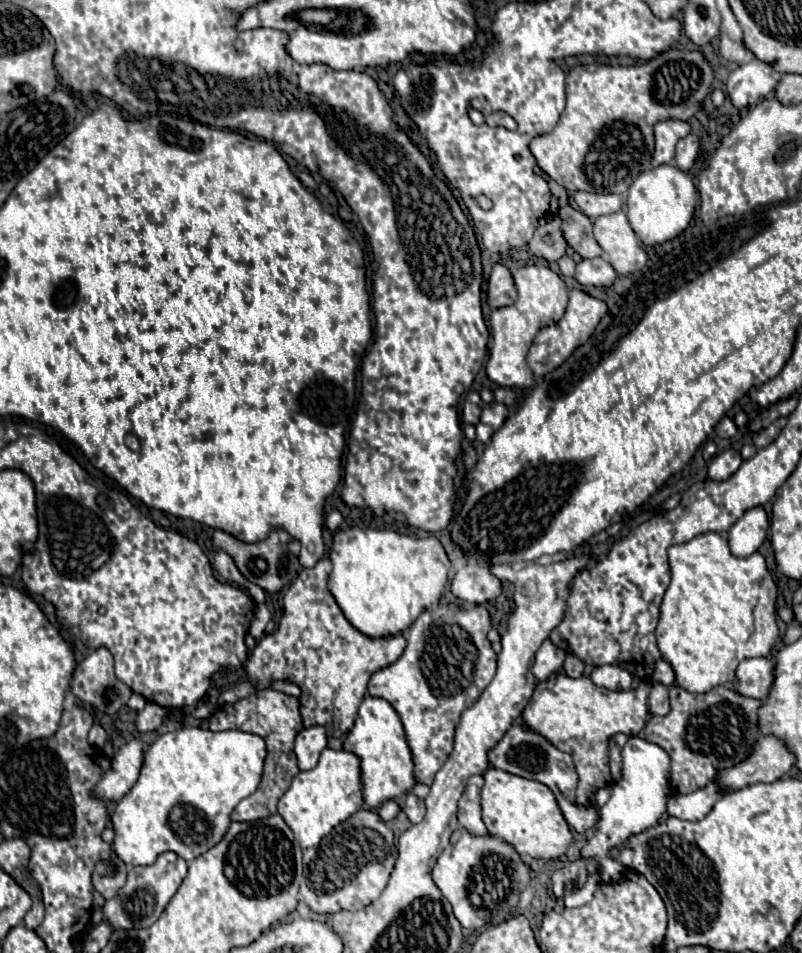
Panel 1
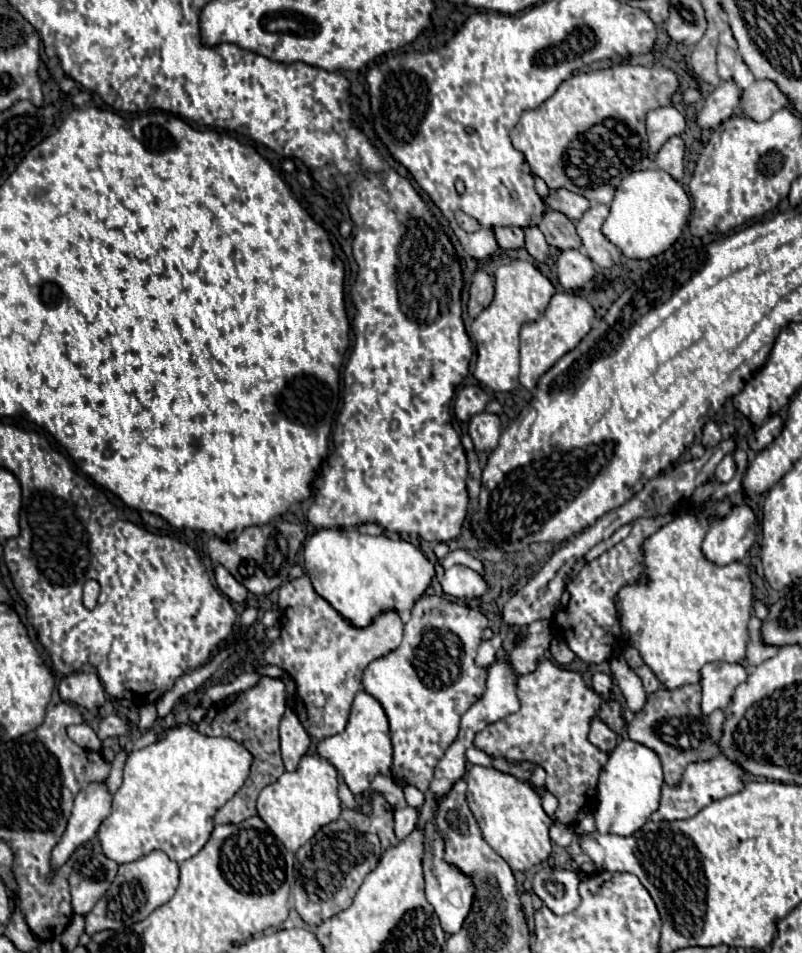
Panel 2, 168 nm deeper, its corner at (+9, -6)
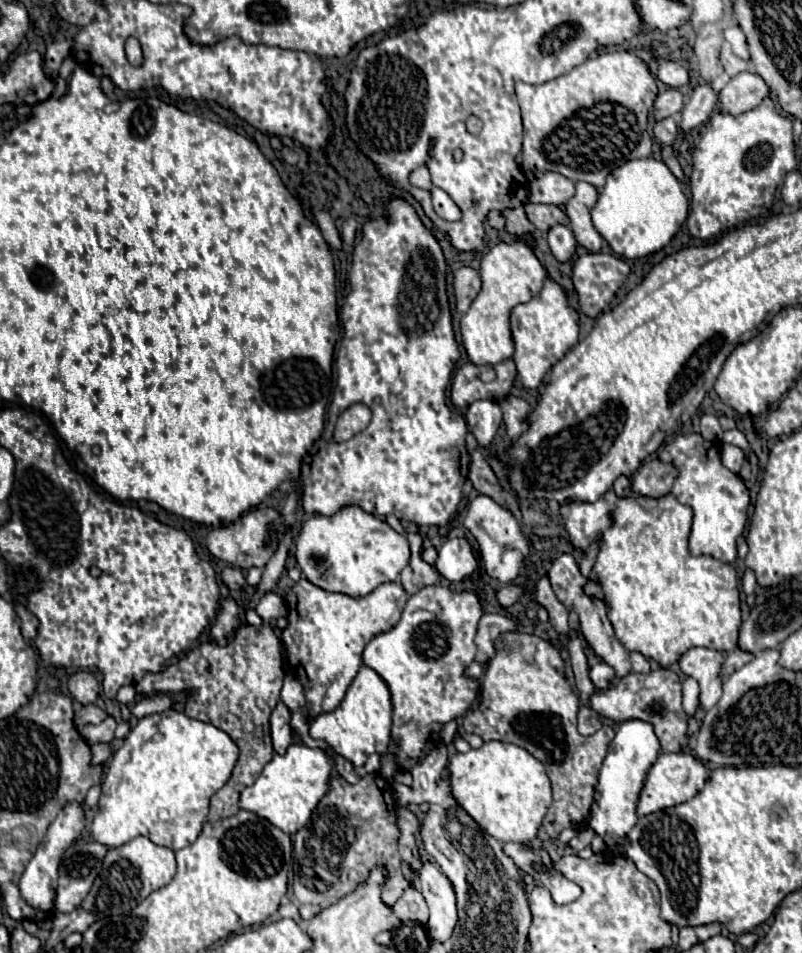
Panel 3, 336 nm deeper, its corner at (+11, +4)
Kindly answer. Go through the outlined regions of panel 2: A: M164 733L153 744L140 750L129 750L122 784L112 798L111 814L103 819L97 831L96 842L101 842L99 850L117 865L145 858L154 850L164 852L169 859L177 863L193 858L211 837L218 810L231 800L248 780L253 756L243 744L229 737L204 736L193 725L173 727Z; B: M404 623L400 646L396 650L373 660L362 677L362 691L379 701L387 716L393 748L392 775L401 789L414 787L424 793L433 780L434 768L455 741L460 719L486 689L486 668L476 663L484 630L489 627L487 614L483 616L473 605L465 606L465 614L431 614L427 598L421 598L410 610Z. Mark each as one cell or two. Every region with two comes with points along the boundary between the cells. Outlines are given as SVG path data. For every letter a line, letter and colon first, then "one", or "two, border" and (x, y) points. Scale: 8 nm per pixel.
A: one
B: one

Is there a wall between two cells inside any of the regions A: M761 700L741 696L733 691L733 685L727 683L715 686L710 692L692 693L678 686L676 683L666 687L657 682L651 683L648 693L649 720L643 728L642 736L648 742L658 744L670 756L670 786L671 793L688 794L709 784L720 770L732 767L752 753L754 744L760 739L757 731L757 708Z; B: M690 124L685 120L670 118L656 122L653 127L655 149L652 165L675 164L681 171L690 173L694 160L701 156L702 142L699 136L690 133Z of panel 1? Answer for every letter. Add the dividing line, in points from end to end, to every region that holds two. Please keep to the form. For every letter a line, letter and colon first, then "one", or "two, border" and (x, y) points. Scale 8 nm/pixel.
A: two, border (668, 687), (668, 710), (663, 715), (649, 715)
B: two, border (689, 133), (675, 145), (673, 162)

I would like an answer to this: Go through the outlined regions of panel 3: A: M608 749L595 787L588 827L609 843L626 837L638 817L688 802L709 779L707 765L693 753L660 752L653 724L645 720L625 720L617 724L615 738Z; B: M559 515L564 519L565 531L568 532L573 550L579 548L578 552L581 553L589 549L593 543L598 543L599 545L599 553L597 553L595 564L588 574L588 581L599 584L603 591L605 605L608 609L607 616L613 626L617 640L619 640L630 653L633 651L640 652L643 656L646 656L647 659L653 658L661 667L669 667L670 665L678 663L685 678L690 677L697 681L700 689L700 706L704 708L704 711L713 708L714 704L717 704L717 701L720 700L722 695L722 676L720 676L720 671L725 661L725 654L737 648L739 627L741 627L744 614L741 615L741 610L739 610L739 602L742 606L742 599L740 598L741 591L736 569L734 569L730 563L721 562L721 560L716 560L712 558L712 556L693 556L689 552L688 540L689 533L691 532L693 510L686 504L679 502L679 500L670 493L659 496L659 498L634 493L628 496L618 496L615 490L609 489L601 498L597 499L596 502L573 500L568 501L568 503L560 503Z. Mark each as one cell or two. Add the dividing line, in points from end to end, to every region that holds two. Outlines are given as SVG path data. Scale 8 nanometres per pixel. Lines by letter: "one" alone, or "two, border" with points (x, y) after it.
A: two, border (659, 750), (656, 759), (646, 771), (638, 792), (635, 808), (637, 817)
B: two, border (724, 654), (709, 647), (690, 647), (679, 657), (678, 662)

